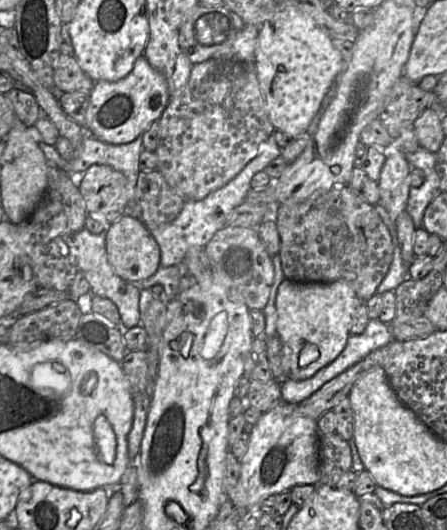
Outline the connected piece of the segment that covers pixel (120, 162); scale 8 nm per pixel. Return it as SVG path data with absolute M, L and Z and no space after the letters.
M81 128L81 142L73 151L73 159L66 163L66 173L69 175L72 182L78 187L84 172L91 165L98 164L113 167L122 173L126 180L127 204L125 206L125 215L141 220L141 208L138 203L136 203L135 189L137 178L140 173L138 163L140 153L142 151L142 136L137 137L129 143L112 145L99 141L90 133L88 129Z

